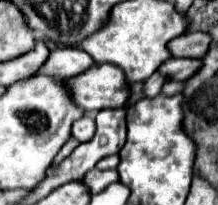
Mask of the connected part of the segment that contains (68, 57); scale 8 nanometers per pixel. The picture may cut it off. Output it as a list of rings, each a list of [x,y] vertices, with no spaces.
[[[58,48],[50,52],[46,64],[40,68],[40,74],[46,76],[58,76],[58,78],[70,78],[86,72],[90,66],[94,66],[94,60],[90,54],[84,54],[80,48]]]

